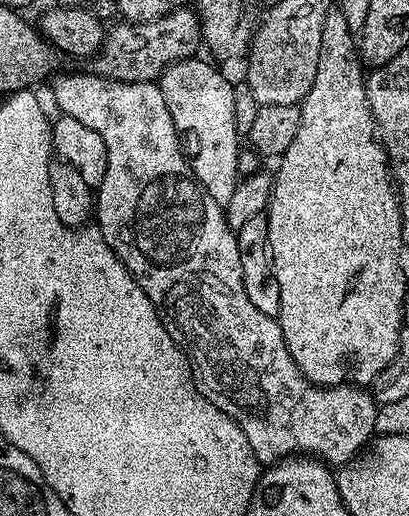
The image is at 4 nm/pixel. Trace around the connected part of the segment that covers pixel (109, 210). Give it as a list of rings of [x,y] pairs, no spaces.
[[[93,71],[87,73],[66,73],[55,76],[52,84],[54,84],[54,101],[58,104],[57,112],[64,117],[71,117],[80,123],[84,123],[84,127],[92,127],[92,131],[96,131],[96,135],[100,135],[104,139],[104,147],[108,151],[108,167],[104,171],[104,179],[96,187],[96,228],[104,235],[104,239],[108,243],[108,247],[112,247],[112,251],[124,263],[124,267],[128,267],[128,271],[136,279],[136,283],[144,291],[144,295],[148,295],[148,299],[152,299],[152,303],[158,309],[158,314],[162,317],[162,322],[165,323],[167,331],[172,335],[172,339],[182,348],[182,352],[190,359],[191,366],[194,370],[194,380],[198,382],[198,390],[212,402],[216,407],[220,407],[220,411],[224,411],[235,423],[240,427],[240,431],[244,431],[244,439],[248,439],[248,447],[252,447],[252,451],[256,455],[256,459],[263,466],[269,467],[277,462],[286,460],[287,457],[295,455],[309,455],[331,467],[341,467],[348,464],[349,461],[354,460],[363,449],[369,446],[372,438],[376,433],[376,415],[378,414],[379,404],[374,400],[373,392],[367,391],[365,388],[356,385],[331,385],[323,387],[321,385],[314,385],[308,378],[300,371],[300,367],[296,367],[296,363],[292,359],[292,355],[288,351],[288,347],[284,343],[284,335],[278,326],[277,317],[269,317],[264,315],[264,311],[256,311],[256,306],[248,300],[248,291],[244,291],[244,275],[240,271],[240,247],[238,246],[238,234],[235,230],[230,228],[229,223],[226,221],[226,214],[223,206],[216,203],[216,199],[212,199],[212,195],[208,195],[208,191],[204,191],[204,187],[197,179],[194,178],[194,172],[190,169],[190,162],[187,154],[184,152],[184,143],[180,138],[178,128],[172,123],[172,115],[168,115],[168,107],[164,103],[164,95],[160,91],[160,87],[153,81],[113,81],[107,77],[101,77],[100,74]]]

